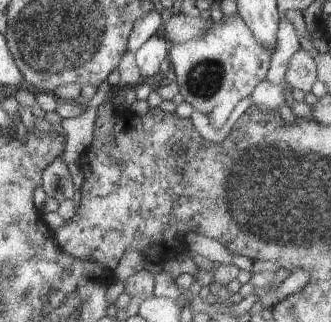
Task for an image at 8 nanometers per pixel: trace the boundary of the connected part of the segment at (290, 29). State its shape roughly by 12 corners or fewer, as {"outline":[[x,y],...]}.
{"outline":[[284,16],[268,74],[276,85],[286,82],[291,57],[301,50],[295,26]]}

